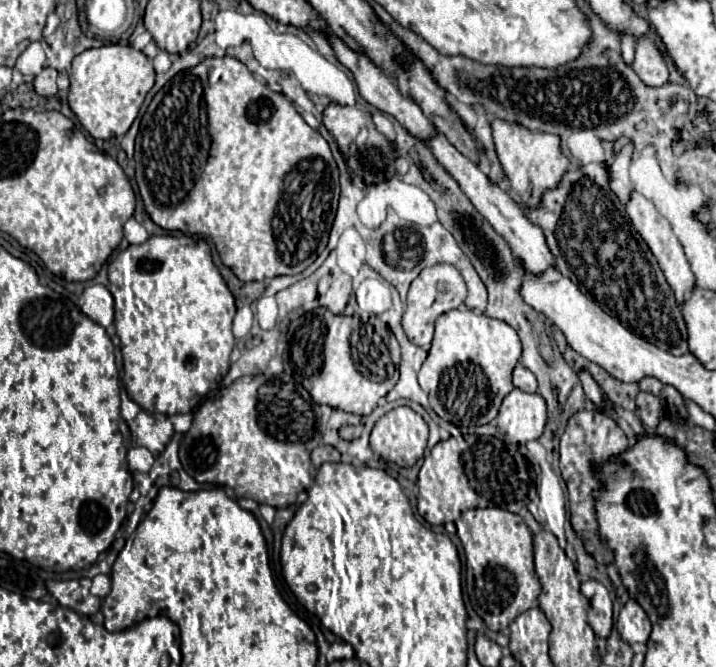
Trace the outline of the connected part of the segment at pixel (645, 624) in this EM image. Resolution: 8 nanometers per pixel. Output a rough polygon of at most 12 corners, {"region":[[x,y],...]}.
{"region":[[635,600],[621,608],[617,630],[627,644],[645,644],[651,622]]}

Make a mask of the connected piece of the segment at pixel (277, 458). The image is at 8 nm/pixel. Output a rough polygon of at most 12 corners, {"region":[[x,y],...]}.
{"region":[[243,376],[207,398],[179,458],[273,508],[311,486],[311,394]]}

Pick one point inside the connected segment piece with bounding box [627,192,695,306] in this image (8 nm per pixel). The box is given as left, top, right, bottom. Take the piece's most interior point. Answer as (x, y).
(652, 227)

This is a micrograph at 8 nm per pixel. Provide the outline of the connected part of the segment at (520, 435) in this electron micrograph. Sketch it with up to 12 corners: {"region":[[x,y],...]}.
{"region":[[513,388],[497,428],[515,444],[537,440],[547,422],[539,394]]}

